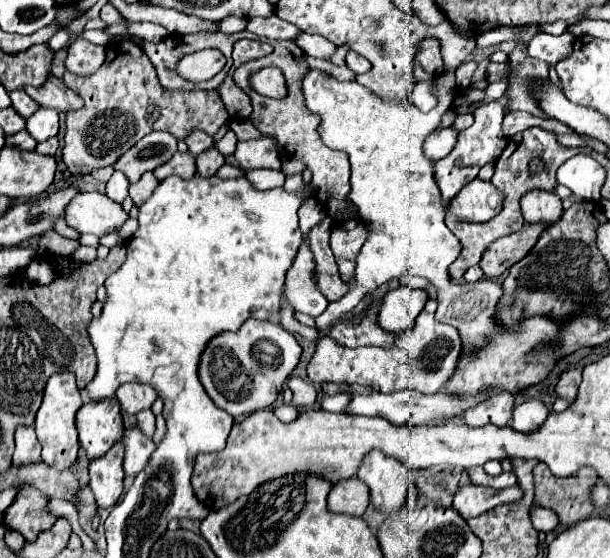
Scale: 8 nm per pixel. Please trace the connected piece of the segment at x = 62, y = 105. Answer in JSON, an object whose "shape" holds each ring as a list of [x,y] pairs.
{"shape":[[[49,75],[47,81],[41,87],[25,85],[23,91],[27,91],[27,95],[33,101],[37,101],[41,107],[51,107],[51,109],[57,109],[57,111],[71,111],[71,109],[83,107],[81,97],[75,91],[67,89],[63,85],[63,81],[53,77],[53,75]]]}

